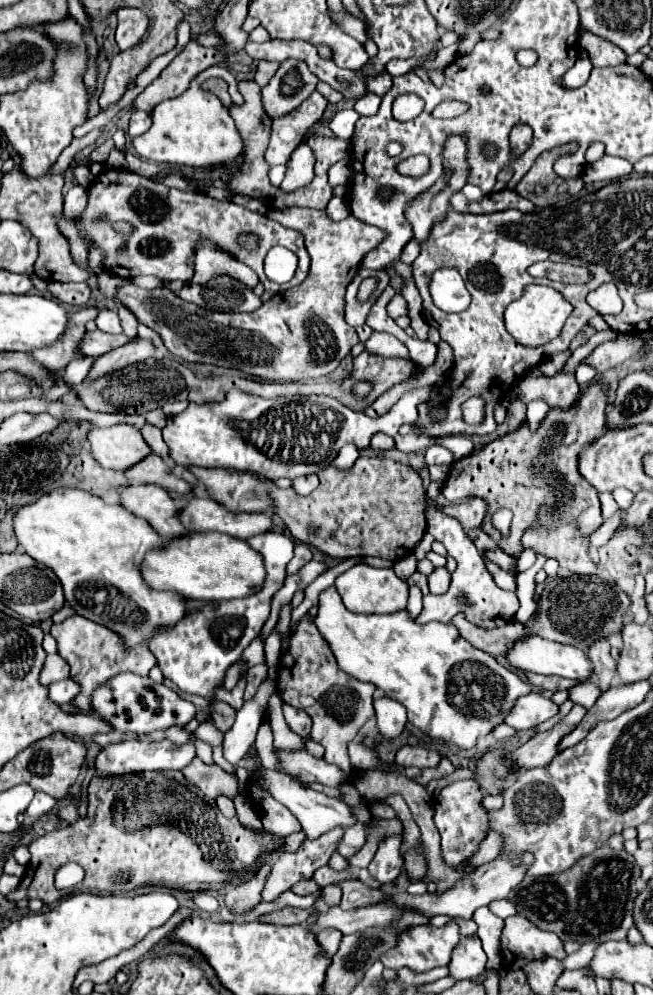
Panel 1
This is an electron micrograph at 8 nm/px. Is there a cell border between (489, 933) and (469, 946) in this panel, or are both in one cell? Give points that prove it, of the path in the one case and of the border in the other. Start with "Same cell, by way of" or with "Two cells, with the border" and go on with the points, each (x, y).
Two cells, with the border (470, 980), (472, 977), (477, 977), (480, 973), (484, 972), (487, 961), (487, 955), (482, 942), (476, 934)

